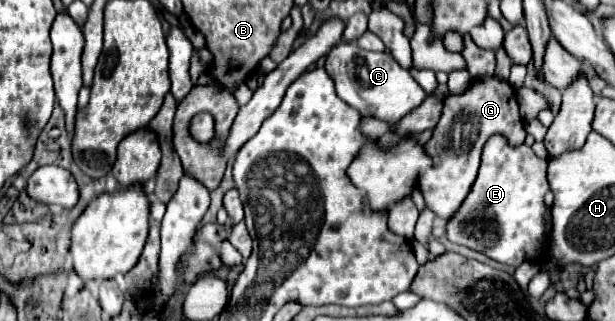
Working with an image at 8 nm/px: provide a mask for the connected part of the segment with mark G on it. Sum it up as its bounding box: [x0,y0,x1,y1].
[419,77,527,219]

